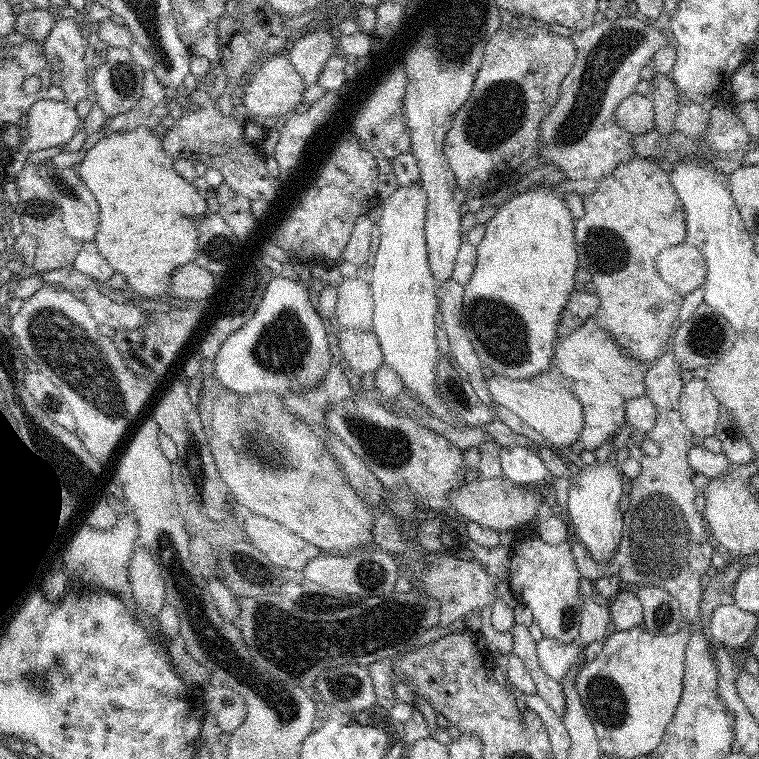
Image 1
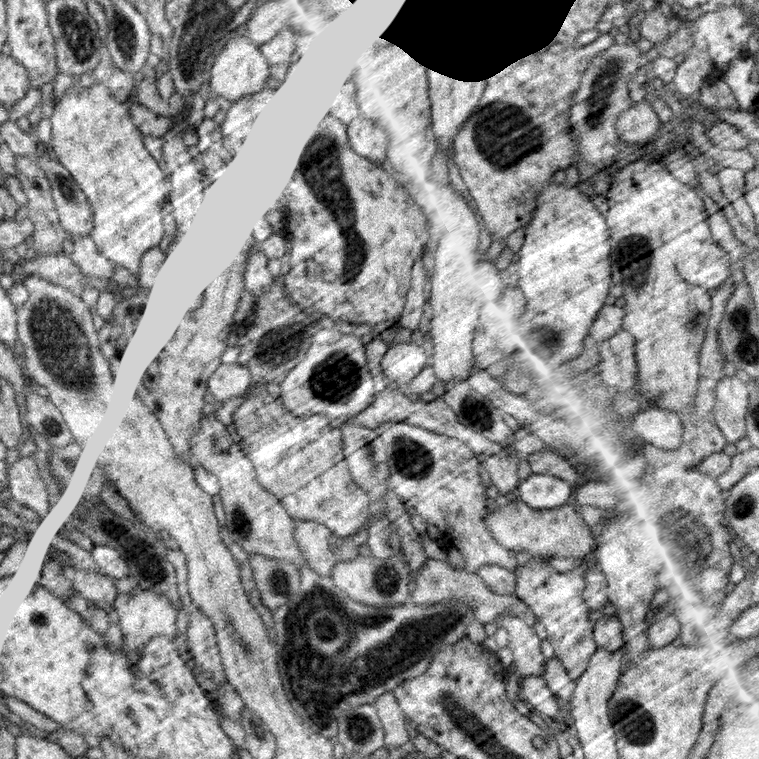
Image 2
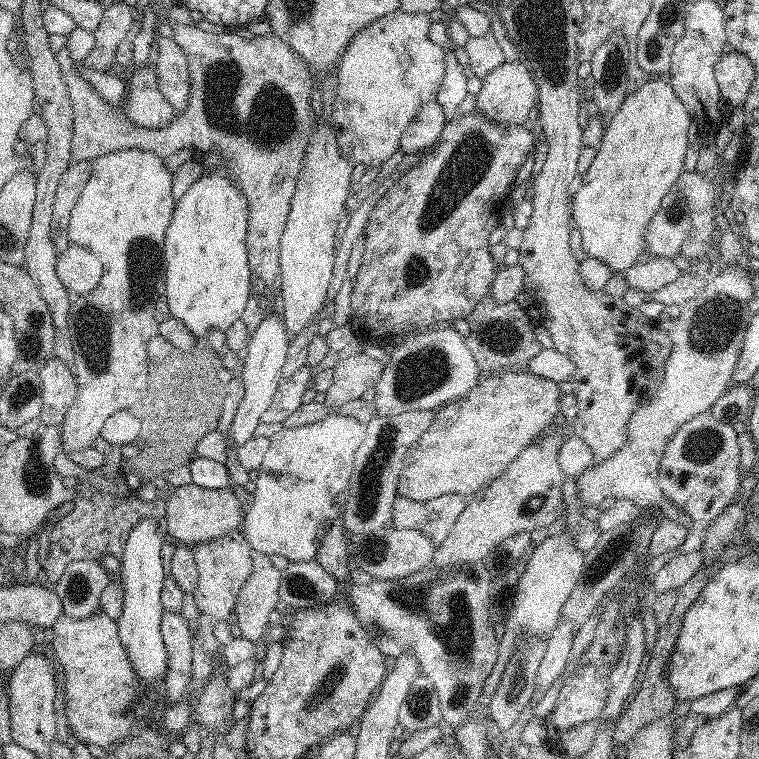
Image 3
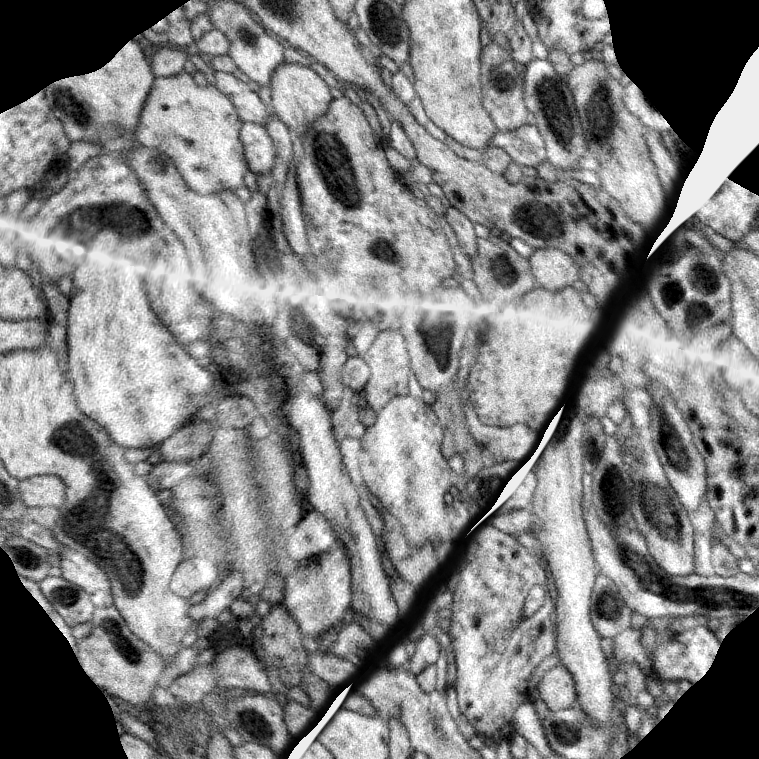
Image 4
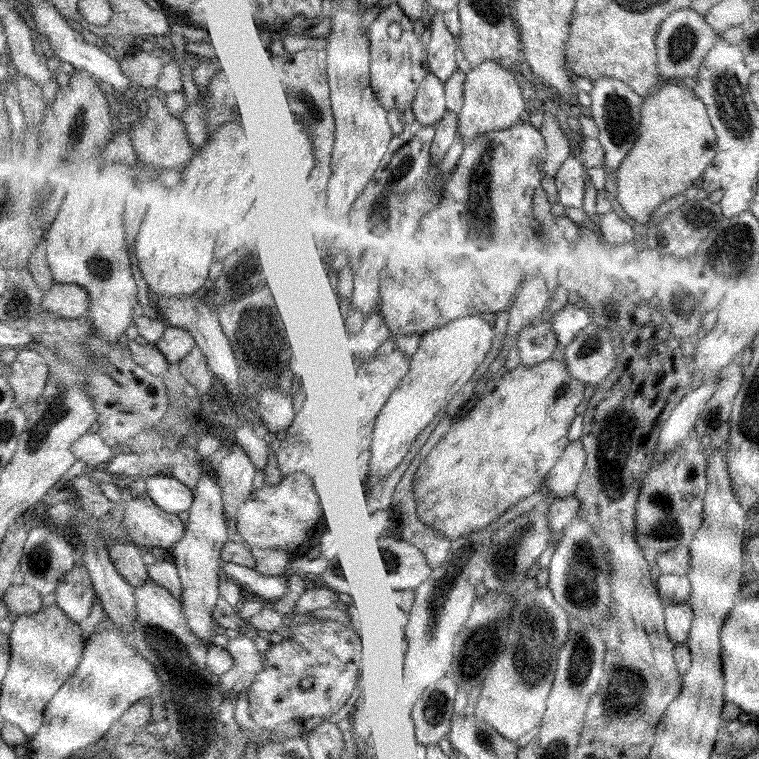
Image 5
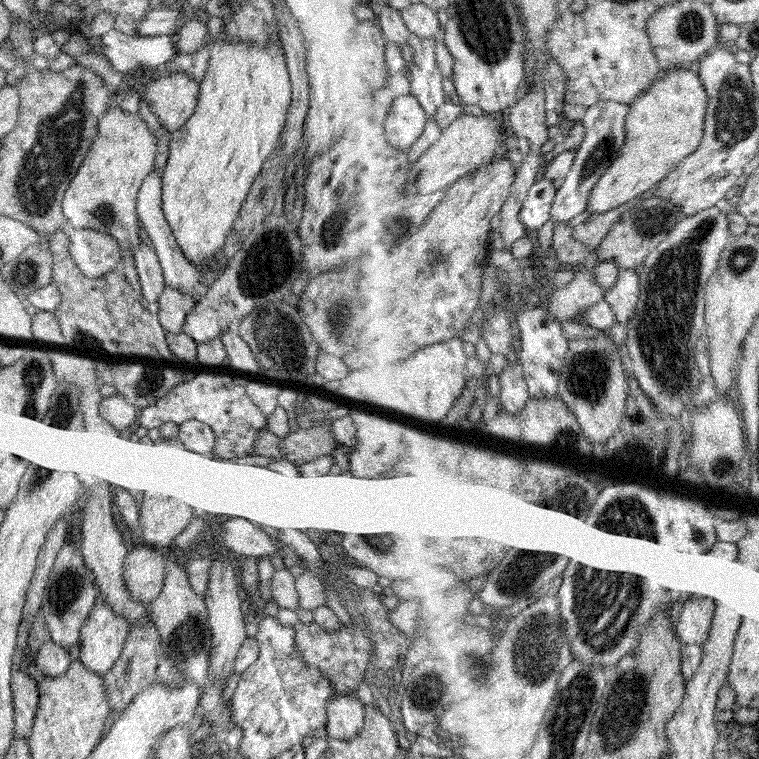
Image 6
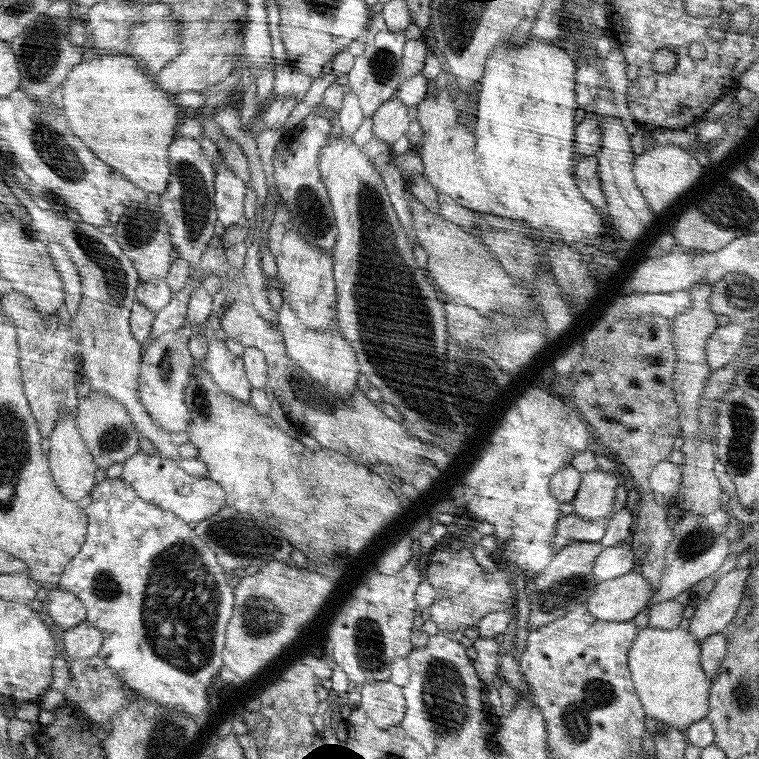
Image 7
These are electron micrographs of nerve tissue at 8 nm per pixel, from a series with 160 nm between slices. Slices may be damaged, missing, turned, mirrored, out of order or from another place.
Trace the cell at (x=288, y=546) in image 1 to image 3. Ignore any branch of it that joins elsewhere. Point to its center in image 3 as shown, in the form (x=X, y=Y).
(x=435, y=516)

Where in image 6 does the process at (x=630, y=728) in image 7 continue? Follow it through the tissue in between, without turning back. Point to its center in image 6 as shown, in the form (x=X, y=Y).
(x=137, y=665)

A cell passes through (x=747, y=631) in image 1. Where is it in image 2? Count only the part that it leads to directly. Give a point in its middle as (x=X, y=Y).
(x=753, y=622)

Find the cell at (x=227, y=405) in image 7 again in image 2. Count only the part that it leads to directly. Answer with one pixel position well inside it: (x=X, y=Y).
(x=302, y=460)

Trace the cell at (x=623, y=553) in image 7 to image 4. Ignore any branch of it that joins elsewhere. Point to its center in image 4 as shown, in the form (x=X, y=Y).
(x=333, y=671)

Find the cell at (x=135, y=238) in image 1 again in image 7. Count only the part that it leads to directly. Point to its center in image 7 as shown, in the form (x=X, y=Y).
(x=124, y=120)

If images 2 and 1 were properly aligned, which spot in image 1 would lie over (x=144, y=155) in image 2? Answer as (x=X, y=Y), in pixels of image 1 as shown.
(x=179, y=179)

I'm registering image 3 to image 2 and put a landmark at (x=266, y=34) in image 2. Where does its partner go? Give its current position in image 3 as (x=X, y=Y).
(x=493, y=45)

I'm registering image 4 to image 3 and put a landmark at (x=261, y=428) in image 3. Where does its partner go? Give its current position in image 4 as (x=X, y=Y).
(x=342, y=440)

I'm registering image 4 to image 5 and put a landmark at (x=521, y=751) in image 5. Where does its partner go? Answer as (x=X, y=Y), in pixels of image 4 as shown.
(x=699, y=578)

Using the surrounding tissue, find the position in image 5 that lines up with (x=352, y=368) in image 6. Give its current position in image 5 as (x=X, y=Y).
(x=380, y=368)

